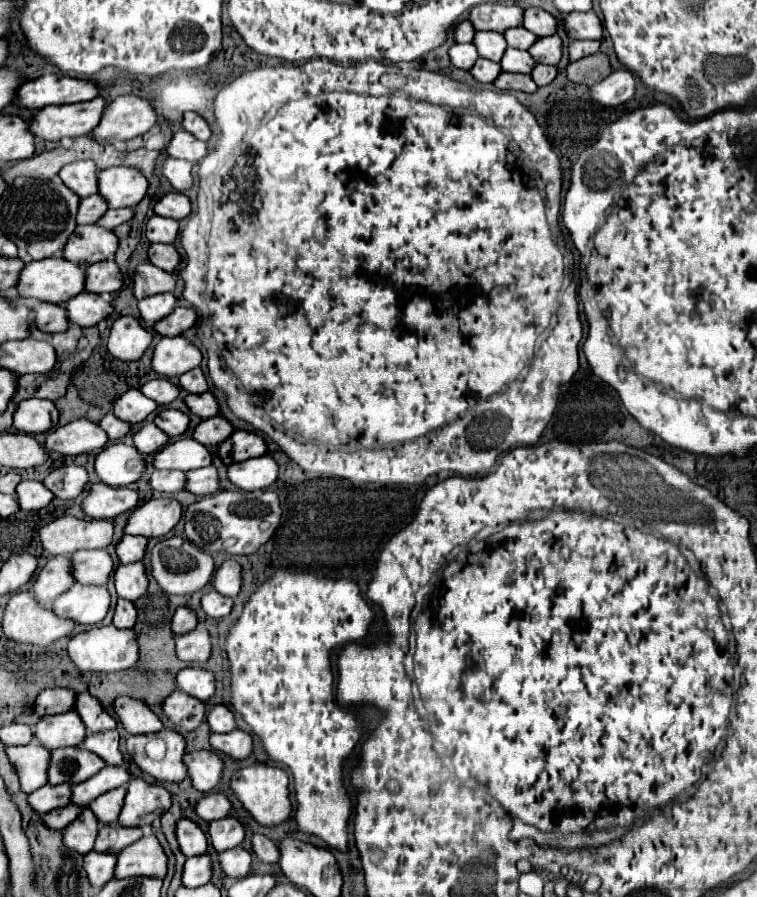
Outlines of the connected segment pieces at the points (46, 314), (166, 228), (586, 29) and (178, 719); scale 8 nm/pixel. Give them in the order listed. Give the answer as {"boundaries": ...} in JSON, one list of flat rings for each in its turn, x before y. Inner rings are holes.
{"boundaries":[[[38,303,32,309,32,319,40,331,60,333,68,329,68,319,64,315,64,307,52,303]],[[152,215,146,223,146,237,150,243,174,243,178,235,178,221]],[[594,11,568,13,564,15,562,23,570,39,600,39,602,37,602,25]],[[184,691,170,693,162,703,162,711,178,731,194,731,206,715,204,703,184,695]]]}

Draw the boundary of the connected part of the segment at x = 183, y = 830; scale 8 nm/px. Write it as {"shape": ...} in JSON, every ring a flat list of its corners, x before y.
{"shape":[[178,819,176,823,176,839,180,845,180,851,186,857,194,857,194,855,204,855,208,849,208,839,202,833,202,829,190,821,190,819]]}

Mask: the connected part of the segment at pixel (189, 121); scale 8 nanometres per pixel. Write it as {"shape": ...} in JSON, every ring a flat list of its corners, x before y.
{"shape":[[184,113,182,129,184,129,184,131,188,131,190,135,194,135,194,137,196,137,196,139,200,139,200,141,208,141,208,139,210,139,210,135,212,135,212,131,210,131,208,123,206,123,200,115,196,115,196,113]]}

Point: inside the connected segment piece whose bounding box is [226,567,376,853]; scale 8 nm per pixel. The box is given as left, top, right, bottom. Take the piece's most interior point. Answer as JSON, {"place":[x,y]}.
{"place":[283,639]}

